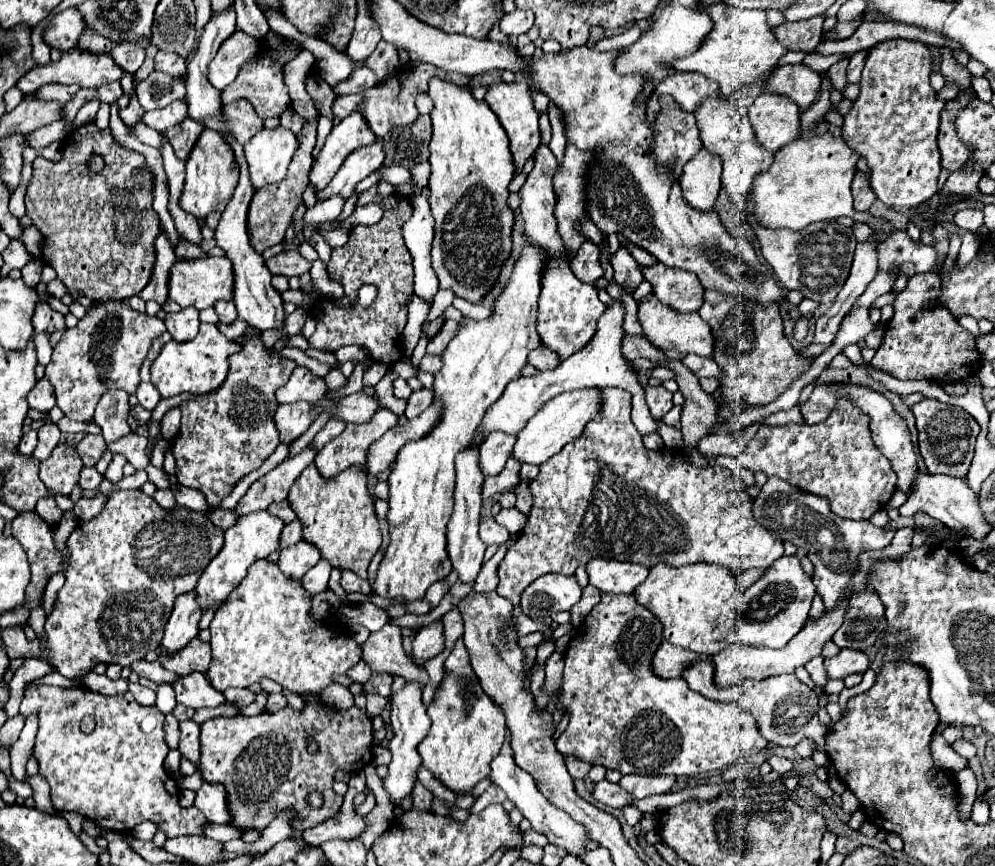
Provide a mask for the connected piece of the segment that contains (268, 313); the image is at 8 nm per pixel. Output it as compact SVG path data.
M221 132L221 136L227 140L227 144L231 146L231 150L235 152L237 164L241 166L241 178L239 184L233 192L233 198L229 202L229 208L225 208L221 222L215 230L215 240L217 244L225 250L225 256L233 262L233 274L235 274L235 290L233 290L233 302L237 306L237 314L241 320L245 320L247 324L259 328L259 330L269 330L269 328L279 328L283 326L285 314L283 314L283 300L281 294L271 286L271 278L273 274L263 266L263 258L261 254L257 254L251 246L249 246L249 238L247 238L247 214L249 214L249 204L253 200L255 188L253 182L249 180L249 170L247 170L247 160L245 160L245 152L243 146L237 142L237 138L231 132Z

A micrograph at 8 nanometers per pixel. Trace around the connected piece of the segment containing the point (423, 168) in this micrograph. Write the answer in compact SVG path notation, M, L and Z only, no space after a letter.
M423 162L417 168L412 168L411 174L413 176L413 184L417 184L417 186L428 184L429 162Z

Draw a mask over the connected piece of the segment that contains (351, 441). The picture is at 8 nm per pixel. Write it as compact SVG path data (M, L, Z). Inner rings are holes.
M379 408L369 422L349 424L345 430L325 444L315 456L315 466L327 476L335 476L351 464L365 464L367 448L373 440L381 438L385 430L397 426L399 416L389 408Z

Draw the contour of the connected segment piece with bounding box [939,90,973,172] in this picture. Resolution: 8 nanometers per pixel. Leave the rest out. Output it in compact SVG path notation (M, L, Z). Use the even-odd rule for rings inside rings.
M965 90L957 102L949 102L945 112L941 112L941 126L939 126L939 150L941 150L941 166L947 170L959 170L969 158L969 146L959 142L957 132L953 132L953 118L957 110L961 110L973 90Z

